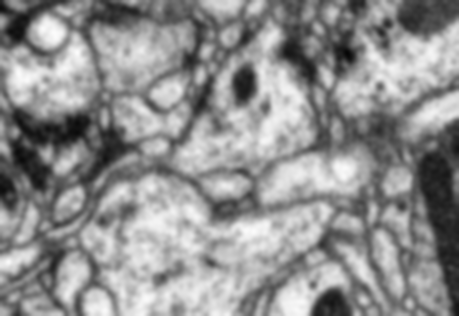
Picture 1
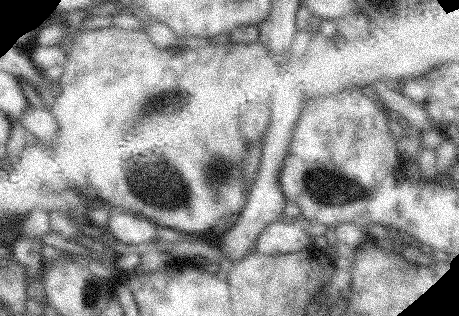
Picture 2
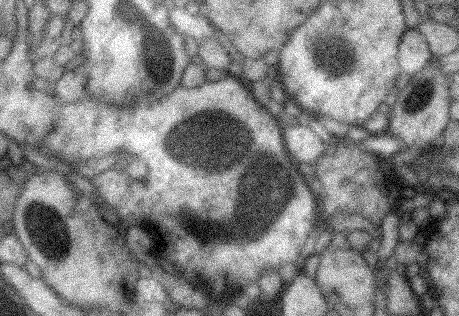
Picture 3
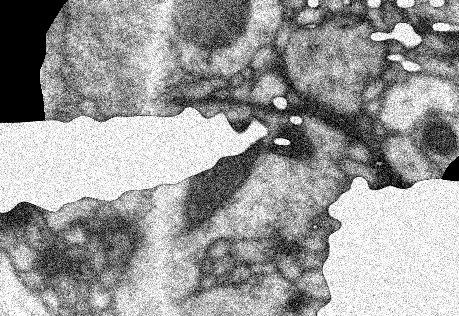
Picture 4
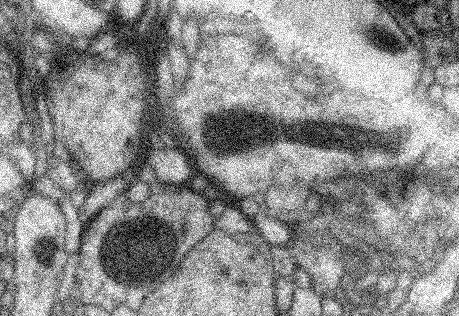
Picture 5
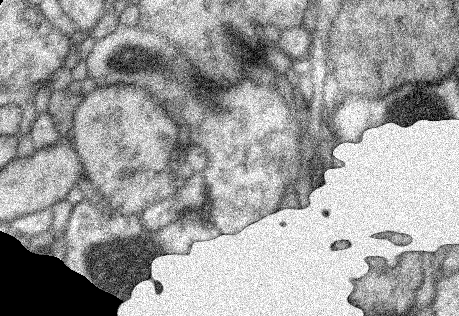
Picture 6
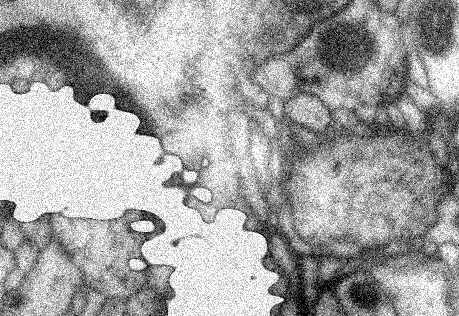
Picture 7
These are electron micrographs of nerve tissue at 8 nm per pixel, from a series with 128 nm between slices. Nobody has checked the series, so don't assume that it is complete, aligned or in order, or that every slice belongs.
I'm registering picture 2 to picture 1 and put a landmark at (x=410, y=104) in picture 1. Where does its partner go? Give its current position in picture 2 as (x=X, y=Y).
(x=438, y=53)

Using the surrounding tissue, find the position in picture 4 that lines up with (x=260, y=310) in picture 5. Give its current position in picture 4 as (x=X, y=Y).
(x=84, y=88)

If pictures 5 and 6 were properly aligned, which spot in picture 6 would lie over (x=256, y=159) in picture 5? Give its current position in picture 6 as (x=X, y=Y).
(x=283, y=122)

